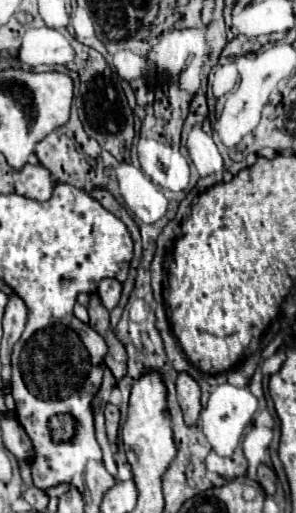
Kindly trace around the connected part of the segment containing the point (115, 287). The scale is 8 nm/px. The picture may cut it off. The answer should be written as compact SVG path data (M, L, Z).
M102 279L98 285L98 297L102 299L102 305L112 311L118 301L120 301L120 291L122 291L122 283L116 279Z

